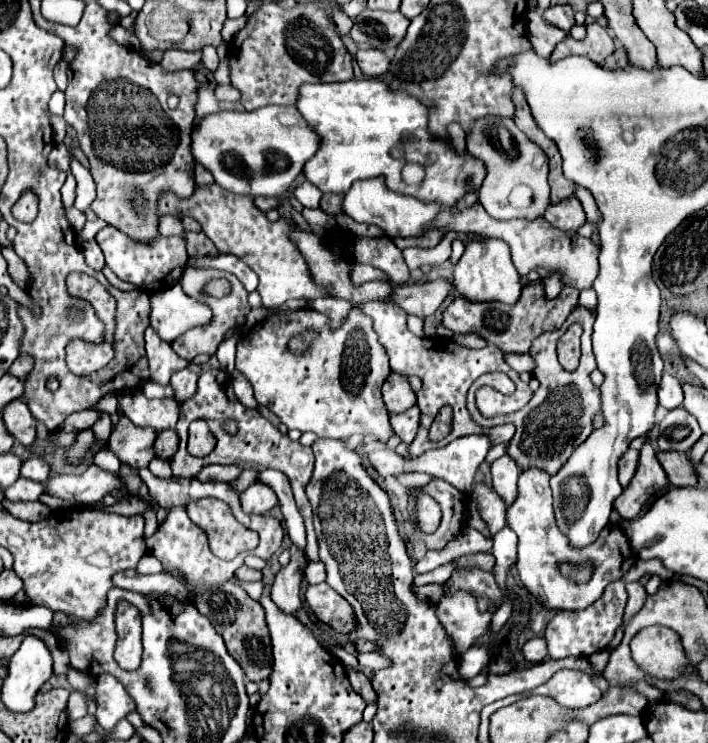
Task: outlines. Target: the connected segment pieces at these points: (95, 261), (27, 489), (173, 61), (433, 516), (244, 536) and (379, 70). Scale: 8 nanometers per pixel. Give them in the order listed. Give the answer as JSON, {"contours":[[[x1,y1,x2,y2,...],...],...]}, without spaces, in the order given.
{"contours":[[[94,240,86,242,86,244,82,246,82,252,84,252,86,264,88,264,90,268,94,268,94,270,102,270,102,268,104,268,104,256,102,256,102,250,96,246]],[[18,478,10,488,4,490,4,498,10,502,38,500,40,494,44,494,44,484,34,482,34,480,26,480,26,478]],[[166,50,162,66,166,70,182,70,182,68,194,68,202,58,202,52,186,52,186,50]],[[420,494,418,496,418,506,416,506,416,516,418,516,418,522,420,522,420,528,430,534,430,532,436,532,436,528,440,526,440,504,430,498,428,494]],[[204,498,190,502,188,516,210,536,210,550,218,558,230,560,256,548,259,543,258,534,238,524,222,500]],[[360,48,356,52,356,62,358,62,360,70,366,76,386,74,388,72,388,66,390,66,388,56,382,50,378,50,378,48]]]}

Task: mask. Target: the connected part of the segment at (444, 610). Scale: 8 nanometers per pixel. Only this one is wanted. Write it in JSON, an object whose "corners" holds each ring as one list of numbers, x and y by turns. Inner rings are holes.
{"corners":[[458,592,436,602,436,616,446,632,454,638,456,650,466,652,488,628,492,614,480,614,476,600,468,592]]}

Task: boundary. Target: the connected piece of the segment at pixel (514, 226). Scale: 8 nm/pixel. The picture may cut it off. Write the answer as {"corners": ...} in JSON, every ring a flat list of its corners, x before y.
{"corners":[[474,204,470,208,462,208,456,214,450,214,450,210,442,210,438,220,434,222,434,228,446,228,446,230,460,230,460,232,476,232,484,240,486,238,502,238,510,250,514,266,520,274,528,274,528,270,538,270,540,276,550,274,552,270,558,270,562,274,562,280,566,286,584,290,590,288,594,278,598,276,598,248,592,244,592,240,578,236,576,232,562,232,558,228,552,228,546,224,544,218,538,220,494,220,486,214,482,204]]}

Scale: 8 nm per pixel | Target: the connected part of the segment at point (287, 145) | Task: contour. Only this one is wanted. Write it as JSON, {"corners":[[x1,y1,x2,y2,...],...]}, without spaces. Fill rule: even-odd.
{"corners":[[264,106,252,112,214,112,200,118,198,124,192,126,192,156,200,162,206,170,212,172,218,186,226,188,234,194,248,194,248,196,286,196,294,178,302,172,304,162,308,162,320,144,318,134,304,122,300,112,294,106]]}

